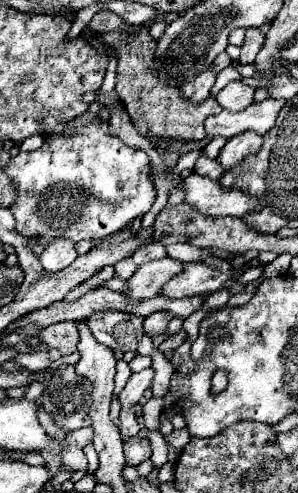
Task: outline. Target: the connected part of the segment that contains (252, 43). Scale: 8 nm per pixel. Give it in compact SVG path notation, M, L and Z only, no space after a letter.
M256 27L246 29L246 39L244 39L244 45L242 45L242 55L240 55L240 63L242 63L242 65L254 63L256 53L262 49L264 37L266 37L266 35L264 35L260 29L256 29Z

